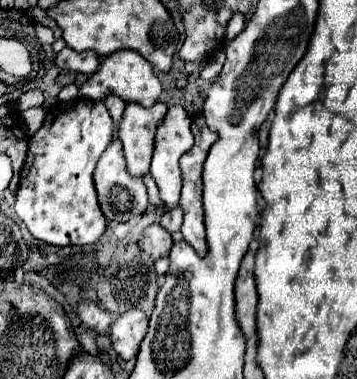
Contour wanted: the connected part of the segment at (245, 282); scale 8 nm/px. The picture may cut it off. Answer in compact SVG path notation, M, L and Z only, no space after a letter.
M248 252L242 260L238 278L234 282L234 298L236 298L236 322L244 338L248 340L256 334L256 304L258 304L252 252Z

